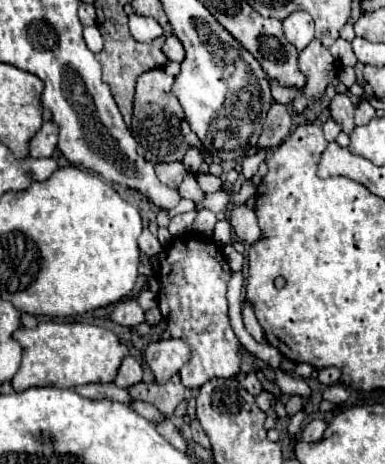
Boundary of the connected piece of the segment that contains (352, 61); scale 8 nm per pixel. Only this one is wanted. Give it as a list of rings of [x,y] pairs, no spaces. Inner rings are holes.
[[[339,37],[339,39],[329,47],[329,51],[331,51],[331,55],[333,55],[341,65],[351,65],[351,67],[357,65],[357,57],[355,57],[355,53],[353,53],[353,49],[351,49],[351,43],[347,43],[345,39]]]

